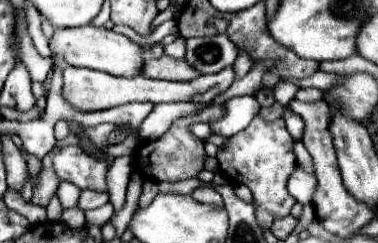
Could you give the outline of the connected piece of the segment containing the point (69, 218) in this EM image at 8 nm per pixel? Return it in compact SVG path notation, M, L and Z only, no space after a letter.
M78 206L74 207L75 213L62 213L61 221L70 227L83 227L85 225L85 216L84 213L80 212Z

